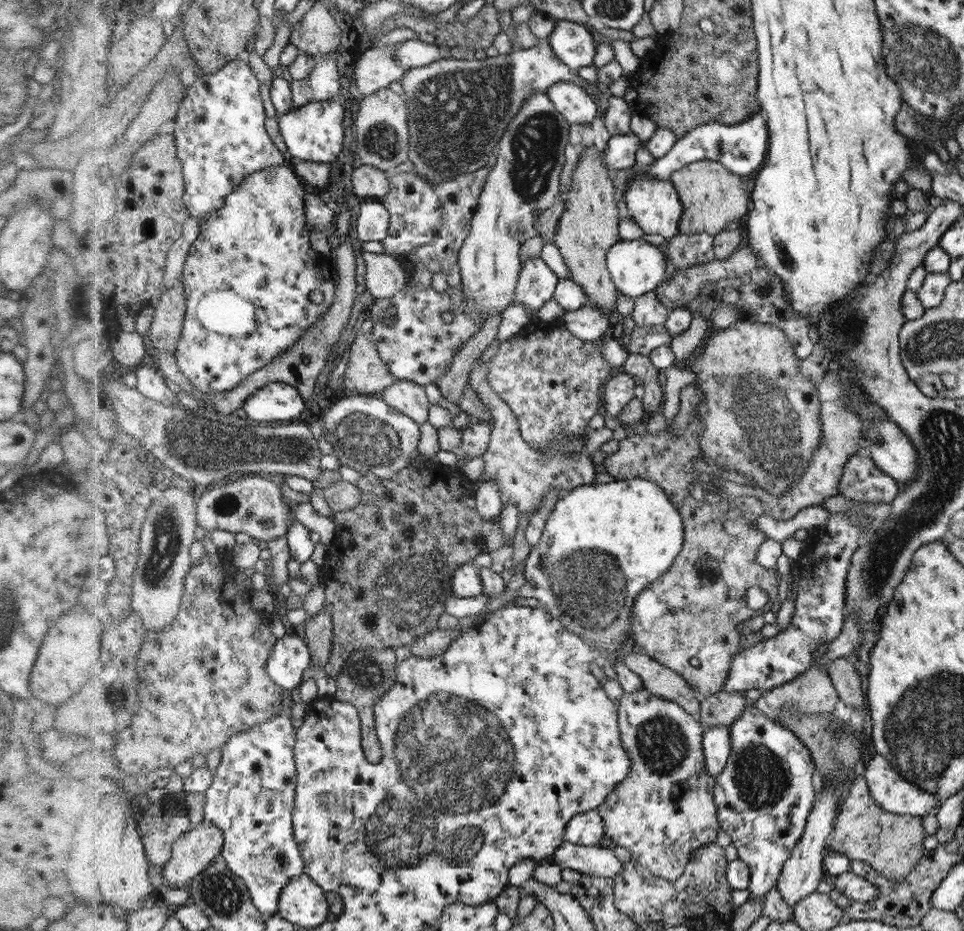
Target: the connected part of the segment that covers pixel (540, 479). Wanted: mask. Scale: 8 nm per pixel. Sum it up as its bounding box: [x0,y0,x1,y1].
[469,362,613,516]

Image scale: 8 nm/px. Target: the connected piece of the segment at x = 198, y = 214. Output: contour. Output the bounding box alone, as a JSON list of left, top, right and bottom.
[175,59,286,220]

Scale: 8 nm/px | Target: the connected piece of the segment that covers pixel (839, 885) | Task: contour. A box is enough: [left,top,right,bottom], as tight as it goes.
[831,871,878,902]

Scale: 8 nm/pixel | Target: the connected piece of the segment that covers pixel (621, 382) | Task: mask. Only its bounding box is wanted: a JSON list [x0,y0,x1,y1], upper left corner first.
[604,372,638,418]

